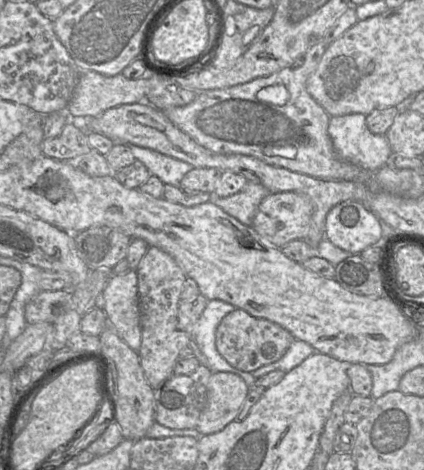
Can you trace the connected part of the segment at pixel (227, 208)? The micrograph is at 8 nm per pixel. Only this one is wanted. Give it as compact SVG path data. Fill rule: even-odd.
M248 181L238 193L228 197L213 195L211 202L241 223L251 226L261 201L269 194L263 185Z

